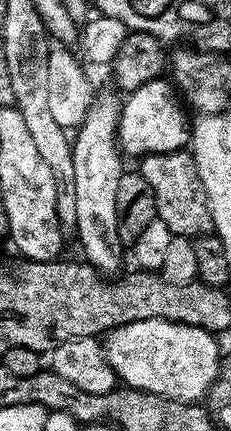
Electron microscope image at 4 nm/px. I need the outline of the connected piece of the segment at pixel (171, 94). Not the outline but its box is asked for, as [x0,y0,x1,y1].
[116,79,190,159]

